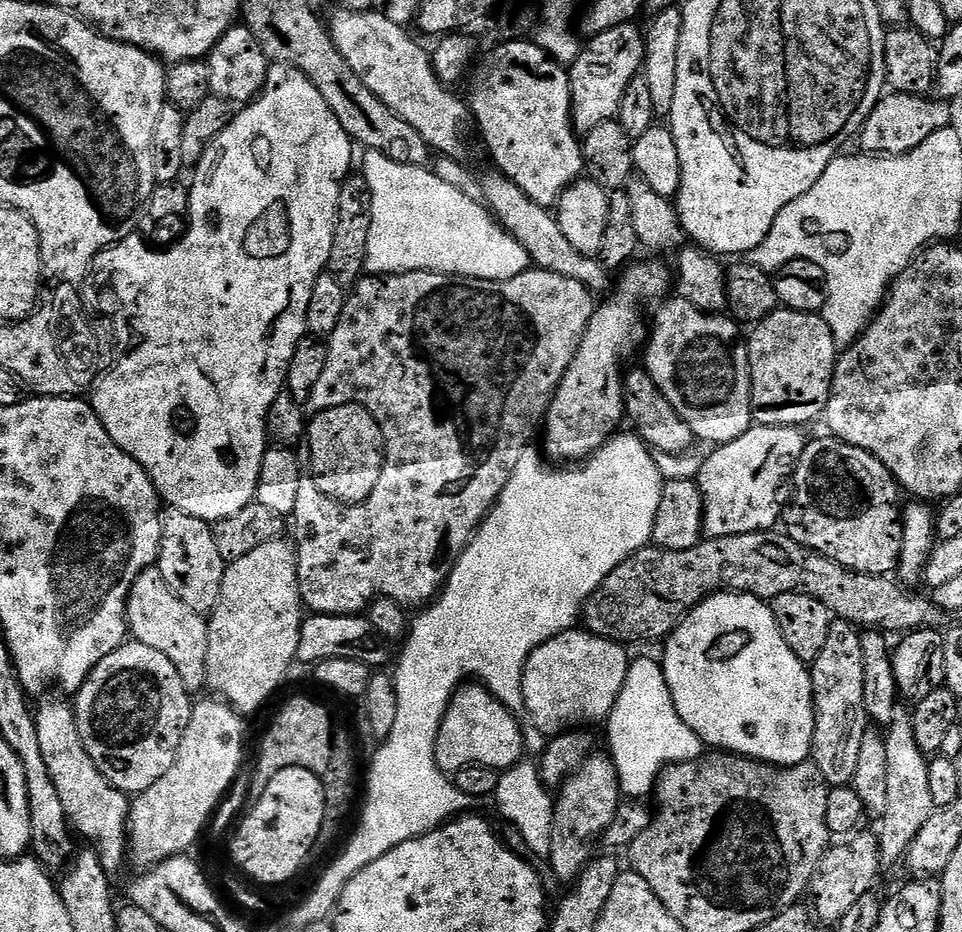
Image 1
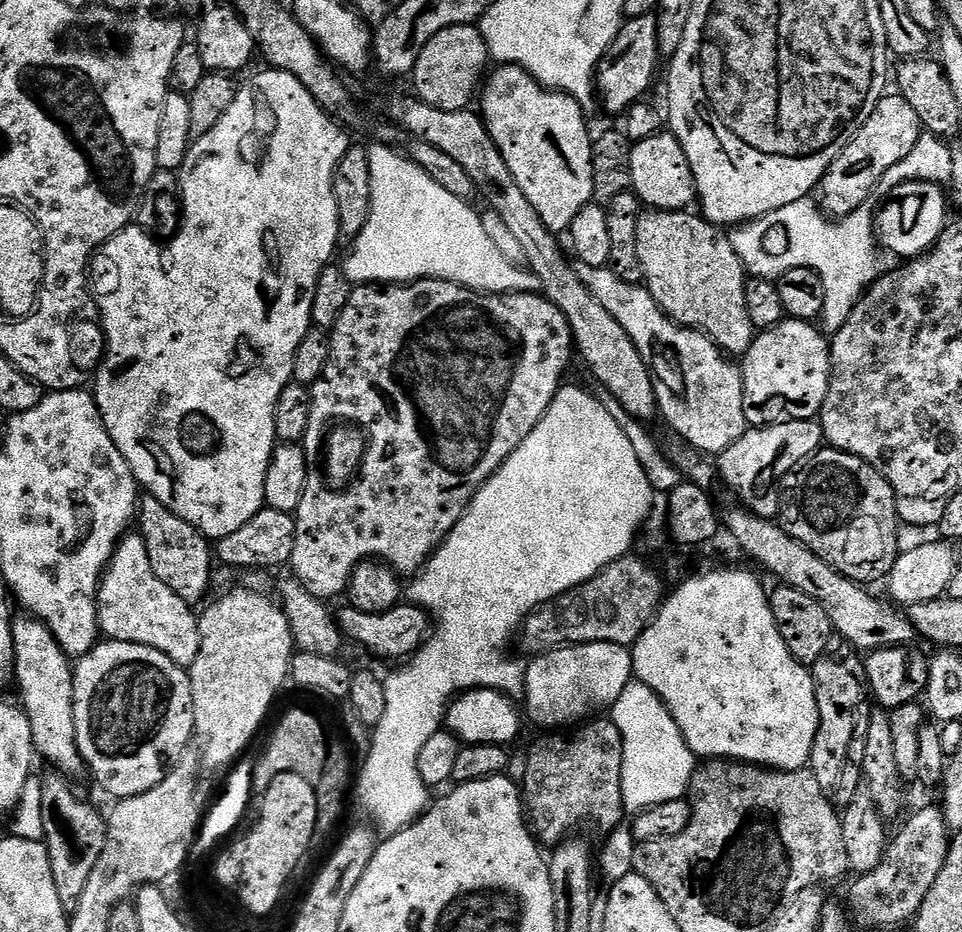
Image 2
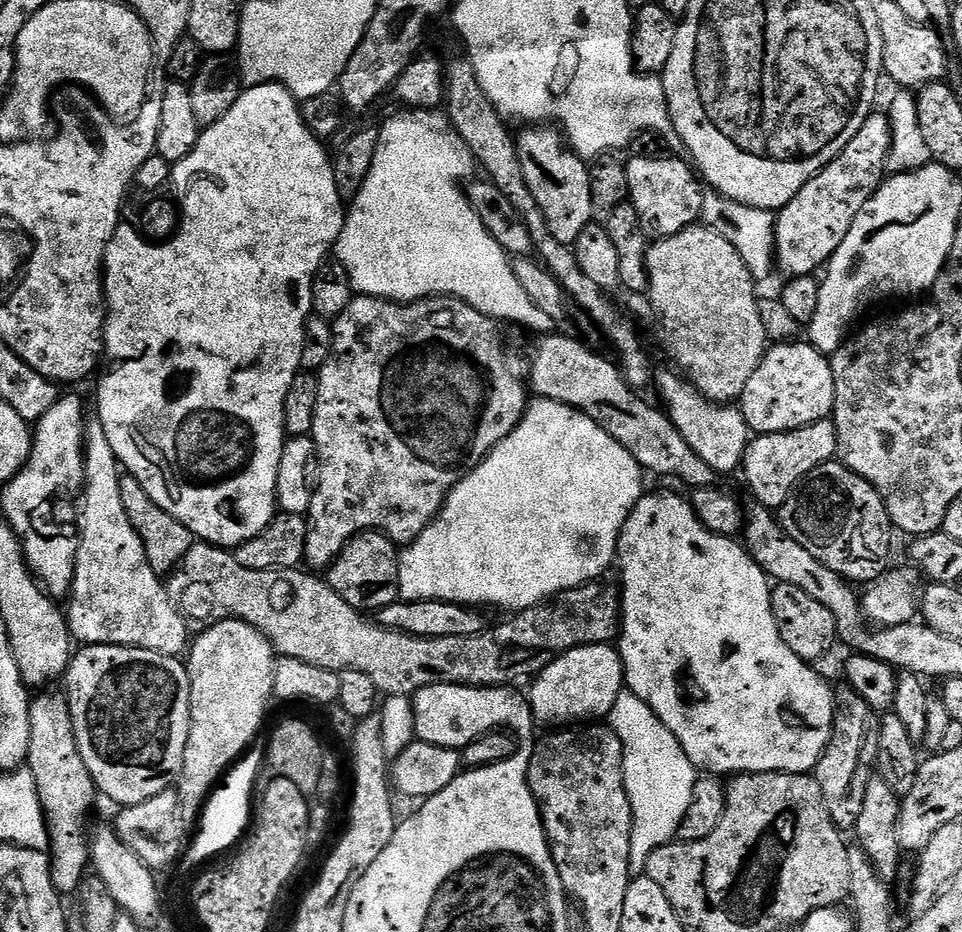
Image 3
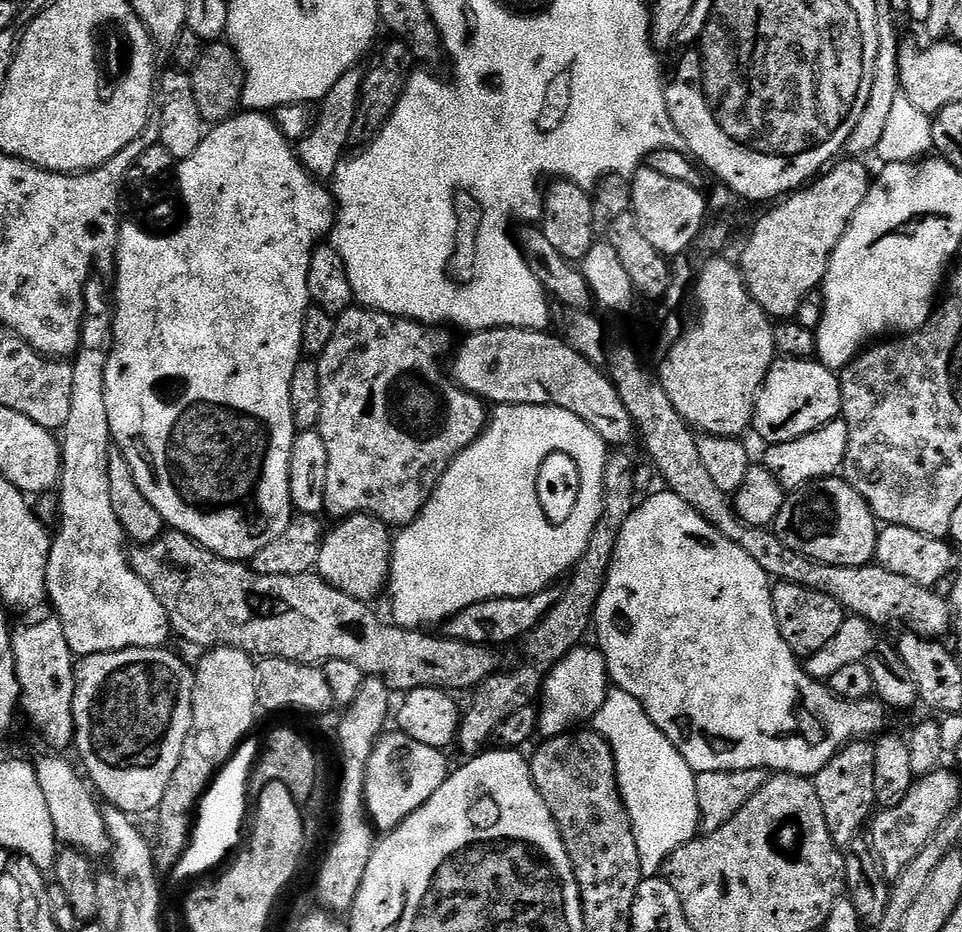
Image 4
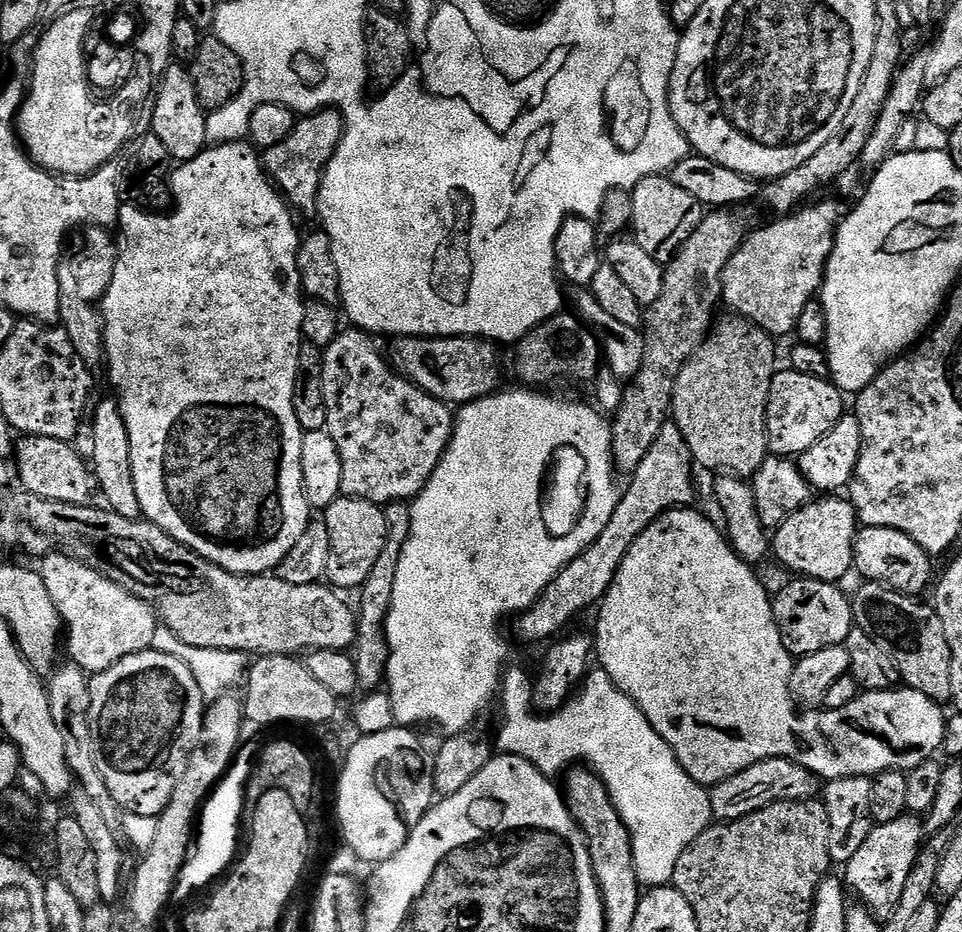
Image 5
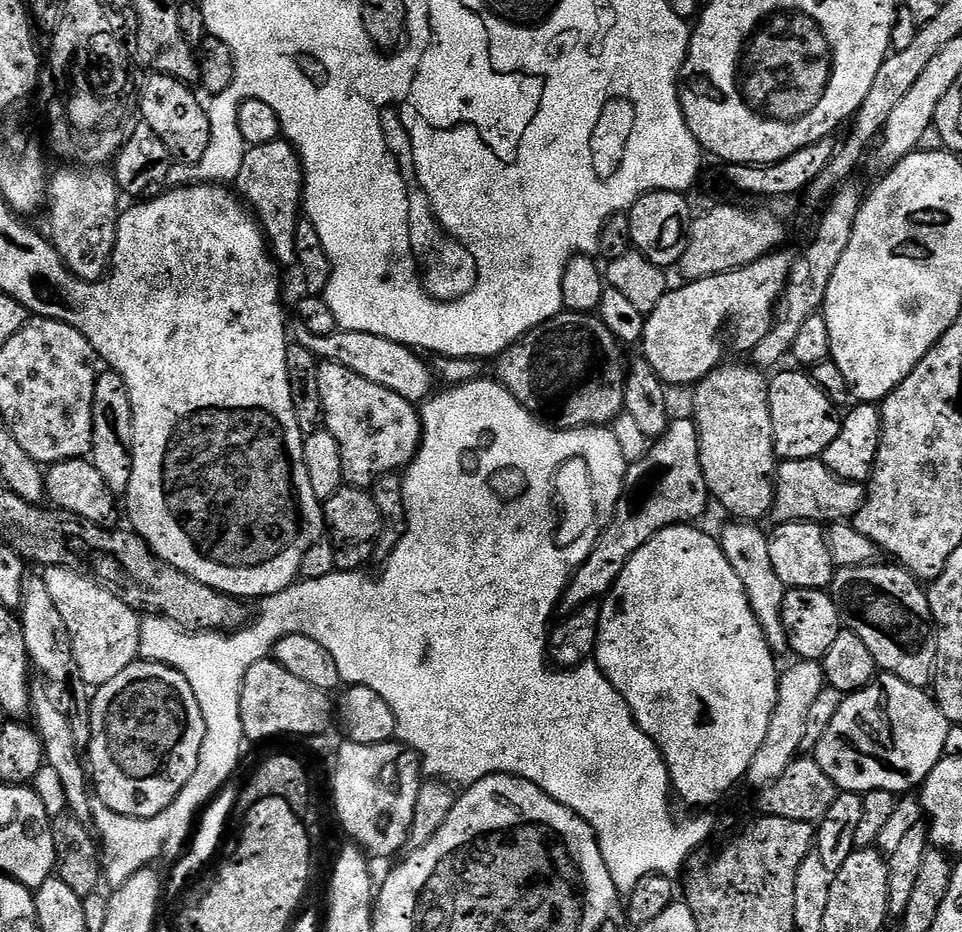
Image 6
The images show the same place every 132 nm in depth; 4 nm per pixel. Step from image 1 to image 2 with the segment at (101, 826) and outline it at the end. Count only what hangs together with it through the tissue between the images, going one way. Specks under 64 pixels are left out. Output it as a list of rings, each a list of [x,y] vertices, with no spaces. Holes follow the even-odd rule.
[[[20,614],[12,621],[14,632],[14,670],[16,678],[15,687],[20,687],[20,692],[24,695],[22,707],[26,718],[30,718],[30,734],[36,747],[36,756],[44,759],[46,763],[53,764],[55,771],[59,775],[69,778],[85,775],[86,765],[82,754],[78,750],[78,738],[74,730],[74,686],[72,685],[72,674],[74,671],[73,661],[67,652],[62,650],[62,646],[54,638],[52,631],[46,627],[42,621],[37,620],[31,614]]]

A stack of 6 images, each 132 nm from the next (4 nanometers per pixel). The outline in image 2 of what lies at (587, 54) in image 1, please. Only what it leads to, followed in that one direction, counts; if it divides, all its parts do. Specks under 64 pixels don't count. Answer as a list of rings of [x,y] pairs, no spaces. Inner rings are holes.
[[[655,15],[634,18],[620,25],[620,33],[614,38],[614,42],[608,47],[608,53],[600,59],[600,67],[596,69],[596,92],[598,104],[601,104],[608,112],[623,114],[634,104],[641,103],[644,96],[652,88],[656,80],[656,67],[662,63],[662,57],[658,50],[658,22]]]

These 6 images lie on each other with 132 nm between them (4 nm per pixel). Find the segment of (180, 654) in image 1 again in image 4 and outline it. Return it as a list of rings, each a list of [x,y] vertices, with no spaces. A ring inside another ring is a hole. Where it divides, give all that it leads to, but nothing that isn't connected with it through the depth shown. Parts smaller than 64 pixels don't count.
[[[96,278],[89,279],[88,286],[84,289],[84,325],[80,335],[80,350],[71,361],[74,370],[74,387],[70,393],[70,418],[66,418],[62,429],[62,439],[60,440],[60,482],[58,485],[58,493],[60,492],[60,496],[58,495],[58,525],[60,524],[60,529],[57,532],[55,529],[52,549],[50,550],[50,562],[46,566],[48,600],[50,604],[56,607],[53,609],[55,615],[59,616],[62,622],[62,628],[66,630],[66,642],[70,642],[72,655],[77,658],[93,656],[99,652],[121,652],[127,648],[163,648],[169,643],[167,640],[168,636],[170,637],[170,625],[166,610],[162,606],[162,602],[158,602],[154,590],[150,590],[150,586],[146,586],[146,582],[142,582],[139,574],[132,569],[130,556],[126,548],[124,552],[126,537],[122,530],[122,522],[118,522],[118,514],[114,514],[114,506],[110,503],[110,464],[108,455],[114,450],[114,441],[110,430],[110,418],[106,418],[106,366],[108,365],[110,337],[114,323],[114,308],[109,297],[108,300],[104,297],[104,288],[99,282],[101,283]]]

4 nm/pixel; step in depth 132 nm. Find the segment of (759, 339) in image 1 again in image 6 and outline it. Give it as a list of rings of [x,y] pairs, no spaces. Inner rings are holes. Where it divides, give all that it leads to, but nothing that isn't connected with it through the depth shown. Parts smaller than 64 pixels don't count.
[[[804,370],[780,372],[769,379],[770,418],[774,426],[776,454],[780,460],[815,460],[823,457],[826,446],[838,438],[841,417],[836,417],[837,405]]]

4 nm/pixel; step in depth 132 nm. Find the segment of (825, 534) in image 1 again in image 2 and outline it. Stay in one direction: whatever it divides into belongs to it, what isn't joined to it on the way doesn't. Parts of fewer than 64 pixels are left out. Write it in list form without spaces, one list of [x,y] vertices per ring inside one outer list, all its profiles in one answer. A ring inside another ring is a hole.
[[[831,446],[821,447],[807,461],[807,468],[804,493],[793,512],[783,513],[782,527],[820,560],[857,584],[872,586],[875,580],[883,581],[898,555],[896,495],[890,482],[862,458]]]

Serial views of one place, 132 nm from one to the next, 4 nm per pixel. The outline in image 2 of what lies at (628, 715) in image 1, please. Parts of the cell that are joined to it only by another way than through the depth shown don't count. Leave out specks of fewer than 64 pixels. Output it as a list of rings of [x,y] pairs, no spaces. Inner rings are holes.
[[[633,679],[626,690],[618,694],[618,702],[610,709],[610,719],[618,726],[624,743],[622,798],[625,813],[645,812],[647,808],[653,808],[662,802],[685,799],[692,775],[696,773],[698,760],[684,741],[682,730],[678,730],[678,722],[674,722],[662,698],[658,698],[658,694],[650,690],[650,686]]]

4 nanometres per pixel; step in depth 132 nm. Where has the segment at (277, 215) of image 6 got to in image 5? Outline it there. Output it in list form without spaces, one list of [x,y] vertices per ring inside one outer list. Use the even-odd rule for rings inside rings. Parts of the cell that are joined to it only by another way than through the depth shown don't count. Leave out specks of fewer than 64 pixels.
[[[334,108],[301,115],[284,141],[263,149],[262,163],[269,180],[297,213],[316,212],[316,199],[330,158],[338,150],[344,137],[344,116]]]

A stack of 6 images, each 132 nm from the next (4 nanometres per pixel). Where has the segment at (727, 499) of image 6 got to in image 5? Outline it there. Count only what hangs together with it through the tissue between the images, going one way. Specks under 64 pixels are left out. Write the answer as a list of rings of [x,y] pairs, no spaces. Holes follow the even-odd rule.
[[[735,314],[729,315],[729,320],[724,320],[713,327],[709,337],[704,341],[704,345],[697,350],[696,355],[682,366],[678,378],[674,382],[674,394],[672,395],[671,419],[682,430],[682,438],[686,438],[686,446],[690,446],[690,454],[697,465],[704,468],[713,468],[716,474],[731,474],[741,478],[751,478],[758,466],[762,466],[764,459],[770,454],[768,451],[768,399],[770,398],[770,386],[772,379],[776,377],[778,365],[776,365],[776,344],[777,341],[753,324],[750,320],[745,320],[743,316]]]

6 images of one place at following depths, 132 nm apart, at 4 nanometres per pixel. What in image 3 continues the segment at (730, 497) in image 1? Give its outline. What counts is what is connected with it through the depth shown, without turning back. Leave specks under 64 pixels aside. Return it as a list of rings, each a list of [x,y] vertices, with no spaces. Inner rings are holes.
[[[831,419],[819,420],[798,430],[775,432],[769,436],[760,434],[749,439],[742,473],[752,491],[751,499],[769,510],[779,510],[805,474],[813,472],[819,464],[829,463],[835,456],[836,425]]]

